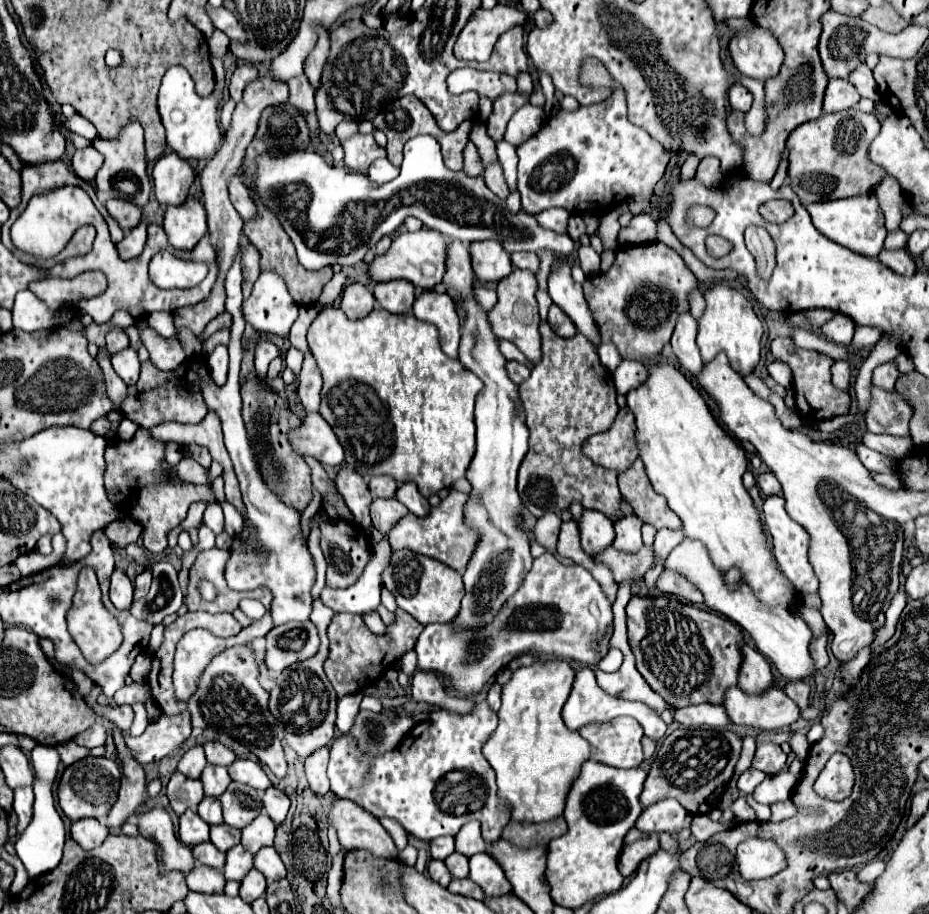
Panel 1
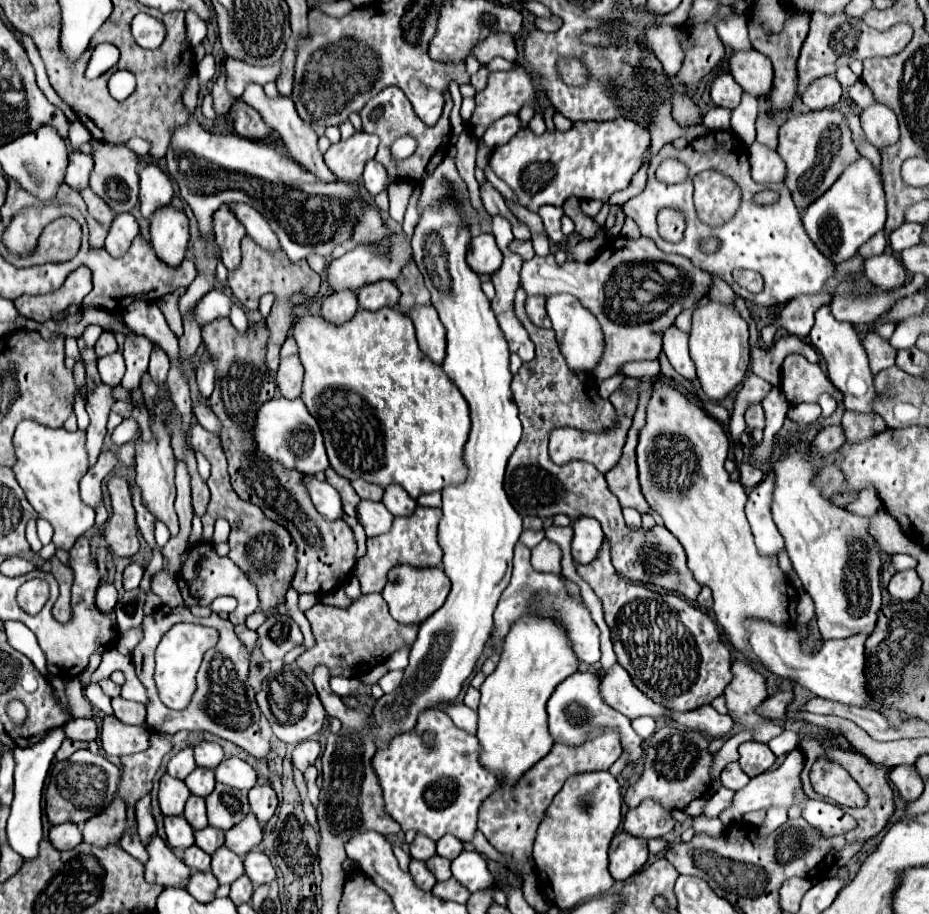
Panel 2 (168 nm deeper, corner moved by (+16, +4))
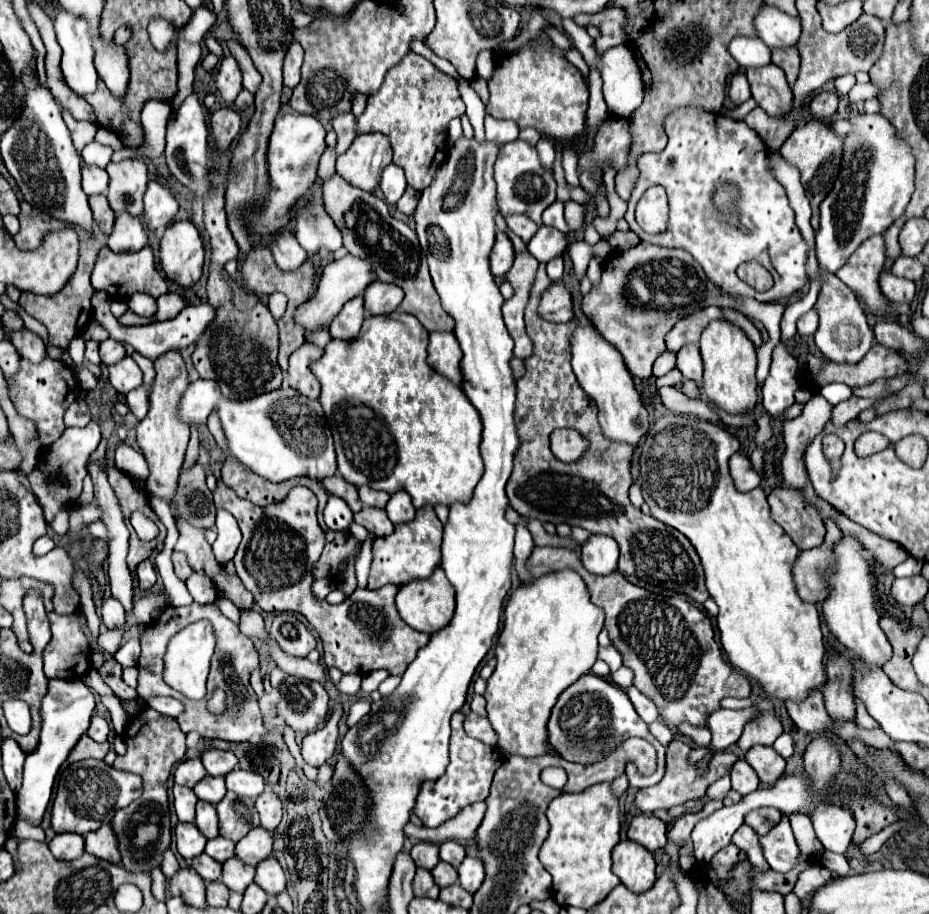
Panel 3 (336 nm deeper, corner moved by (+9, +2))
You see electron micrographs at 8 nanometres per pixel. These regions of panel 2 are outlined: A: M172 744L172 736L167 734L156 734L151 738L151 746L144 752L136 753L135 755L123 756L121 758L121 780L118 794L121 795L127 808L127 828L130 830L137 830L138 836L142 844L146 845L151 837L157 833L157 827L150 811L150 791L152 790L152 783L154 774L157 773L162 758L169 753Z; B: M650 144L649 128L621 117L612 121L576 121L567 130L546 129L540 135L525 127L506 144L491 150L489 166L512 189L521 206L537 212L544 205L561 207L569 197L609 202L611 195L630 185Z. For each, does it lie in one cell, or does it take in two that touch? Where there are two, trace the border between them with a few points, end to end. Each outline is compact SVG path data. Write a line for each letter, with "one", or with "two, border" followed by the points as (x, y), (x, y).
A: two, border (149, 794), (144, 794), (134, 805), (137, 829)
B: one

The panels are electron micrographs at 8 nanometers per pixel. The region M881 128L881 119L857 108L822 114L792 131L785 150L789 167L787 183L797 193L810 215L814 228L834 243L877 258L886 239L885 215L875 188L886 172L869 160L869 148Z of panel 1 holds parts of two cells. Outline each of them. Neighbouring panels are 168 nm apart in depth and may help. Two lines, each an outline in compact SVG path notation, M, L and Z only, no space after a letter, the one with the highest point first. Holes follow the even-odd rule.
M857 108L822 114L792 131L785 150L789 167L787 183L804 206L830 200L847 199L875 190L886 172L869 160L869 148L881 128L881 119Z
M875 190L867 194L849 197L847 199L830 200L821 203L811 203L806 206L814 228L818 229L827 239L834 243L864 255L864 257L877 258L886 239L885 215L880 208Z

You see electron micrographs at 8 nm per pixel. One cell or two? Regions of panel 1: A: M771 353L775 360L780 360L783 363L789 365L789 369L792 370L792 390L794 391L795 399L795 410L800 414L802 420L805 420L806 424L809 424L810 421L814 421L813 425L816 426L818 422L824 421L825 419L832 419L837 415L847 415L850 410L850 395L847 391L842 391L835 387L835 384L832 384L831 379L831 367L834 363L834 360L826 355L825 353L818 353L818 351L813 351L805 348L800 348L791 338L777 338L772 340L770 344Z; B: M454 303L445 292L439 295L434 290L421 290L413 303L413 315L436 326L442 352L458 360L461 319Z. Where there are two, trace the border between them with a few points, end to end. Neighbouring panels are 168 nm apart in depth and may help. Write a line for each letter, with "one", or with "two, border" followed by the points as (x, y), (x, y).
A: one
B: one

